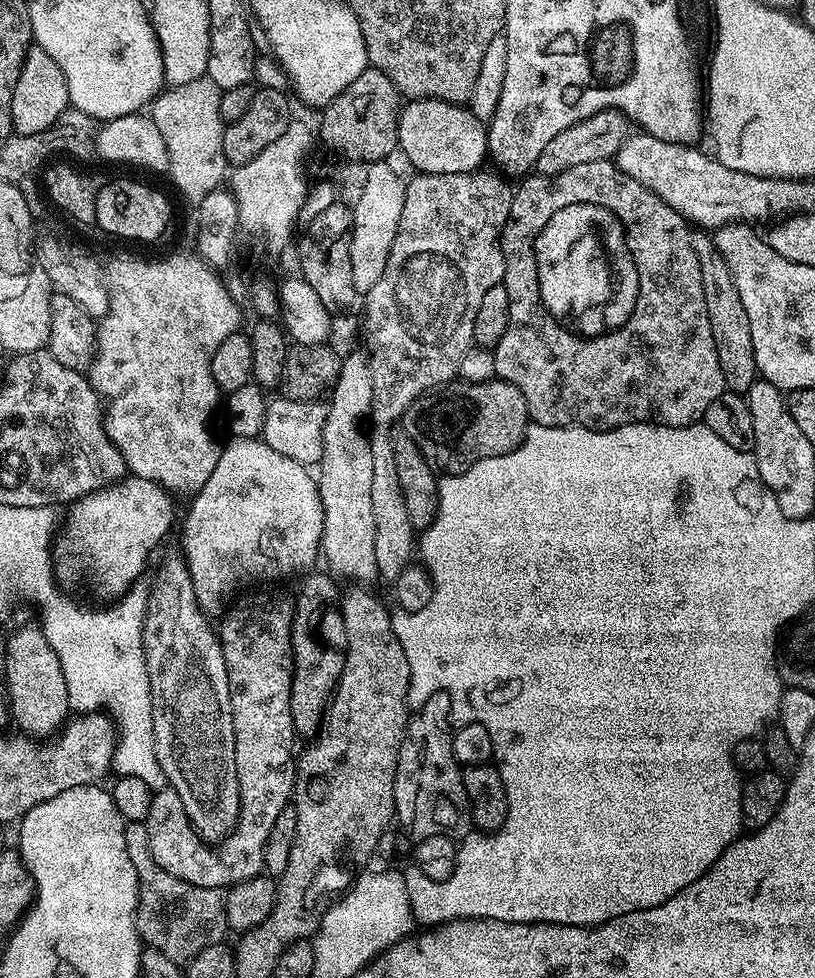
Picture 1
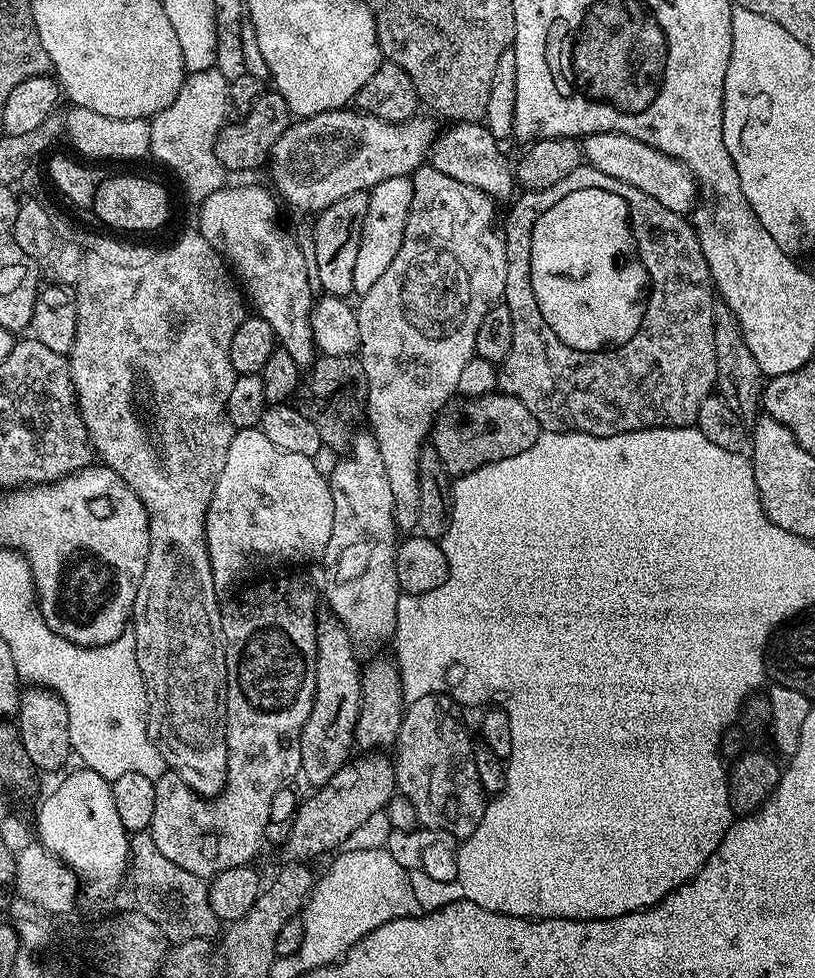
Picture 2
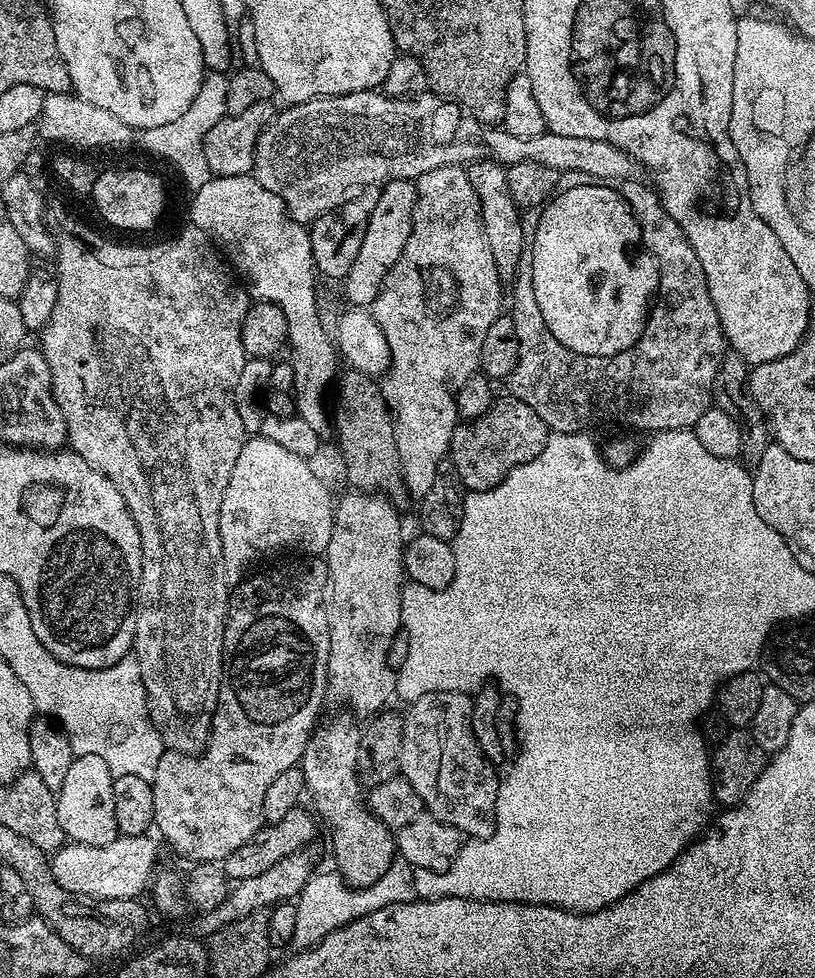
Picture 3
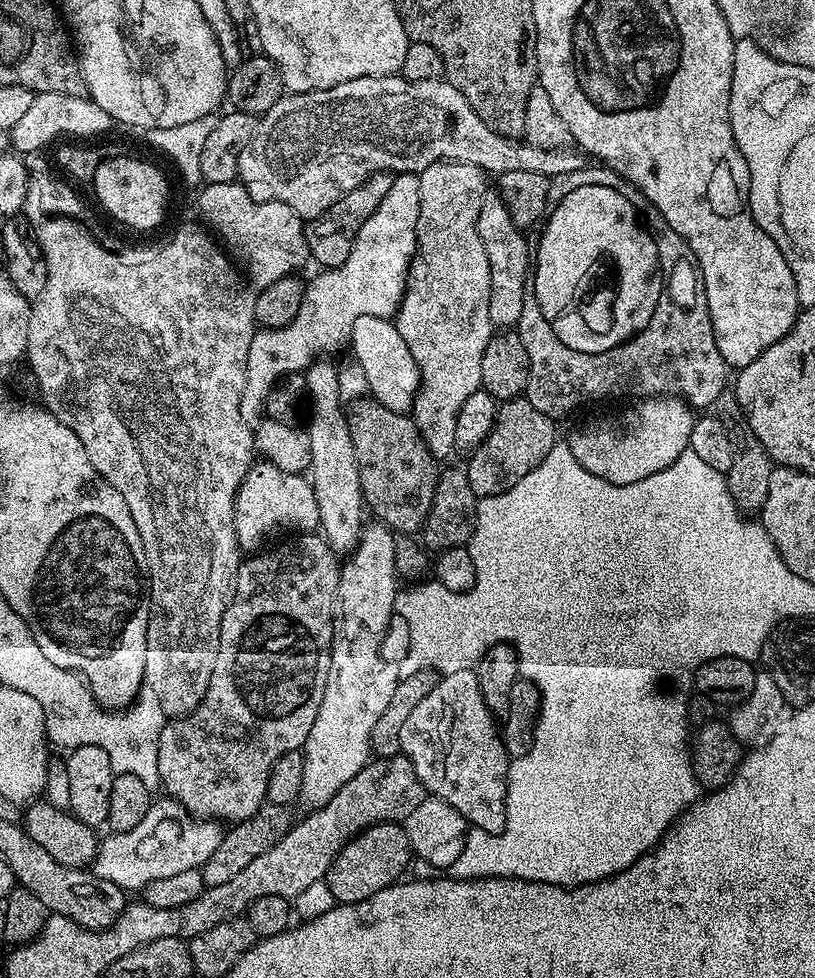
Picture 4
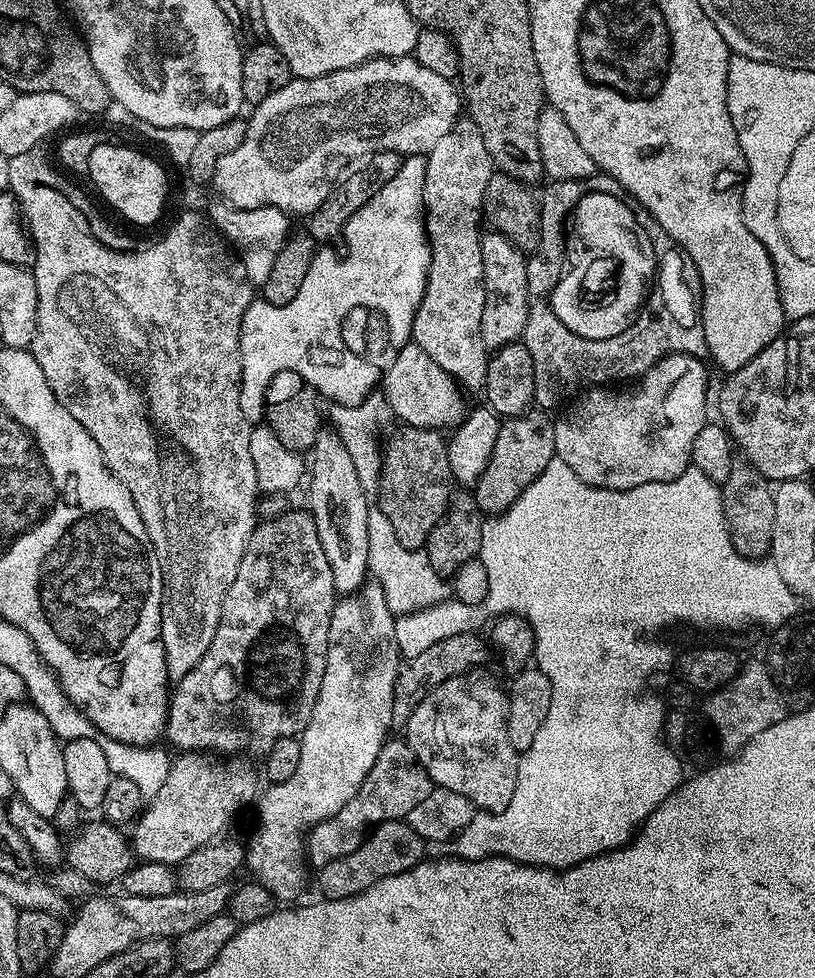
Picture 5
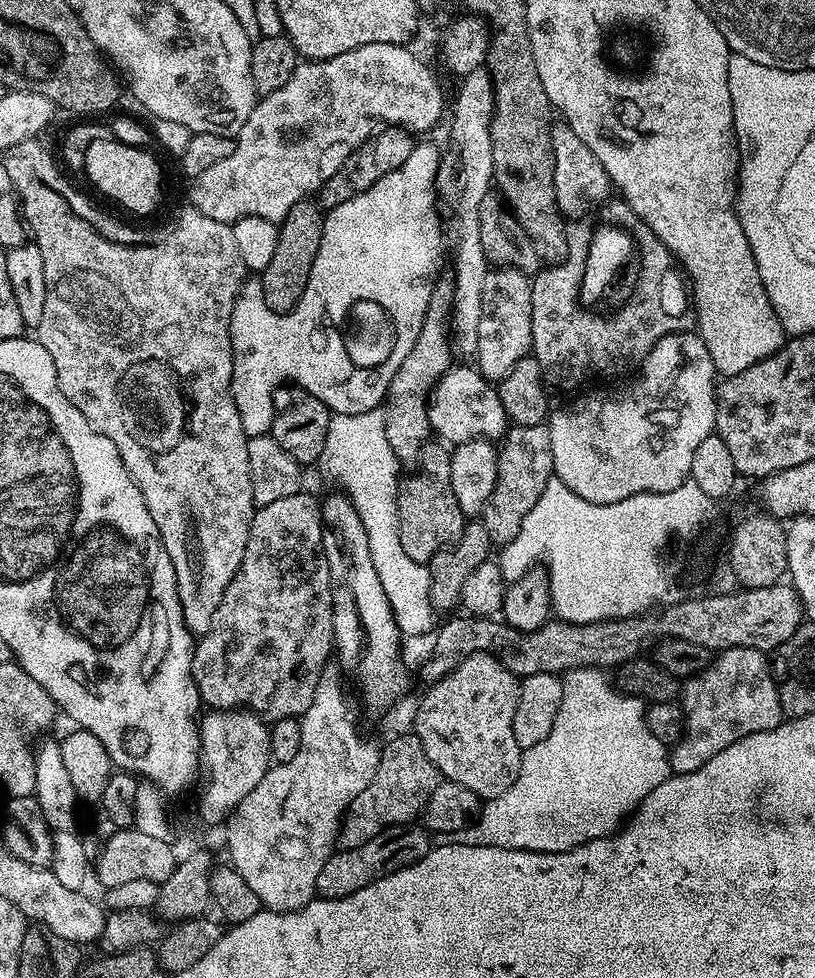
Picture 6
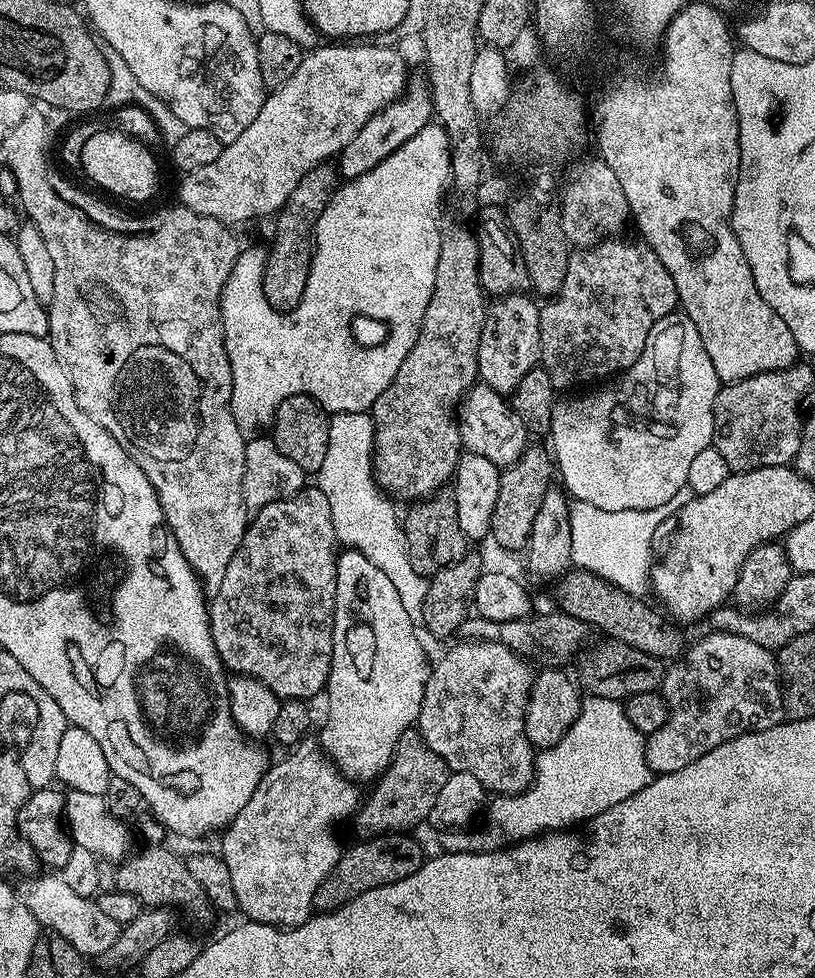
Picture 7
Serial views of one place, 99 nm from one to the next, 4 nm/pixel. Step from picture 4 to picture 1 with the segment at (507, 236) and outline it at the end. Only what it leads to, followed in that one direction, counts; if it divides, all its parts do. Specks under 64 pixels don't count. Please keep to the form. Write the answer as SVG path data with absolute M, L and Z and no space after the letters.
M408 100L401 107L398 118L398 138L396 139L399 151L416 167L417 173L430 174L466 174L477 171L480 164L488 156L488 129L485 121L478 119L472 113L471 107L463 104L451 104L441 100Z

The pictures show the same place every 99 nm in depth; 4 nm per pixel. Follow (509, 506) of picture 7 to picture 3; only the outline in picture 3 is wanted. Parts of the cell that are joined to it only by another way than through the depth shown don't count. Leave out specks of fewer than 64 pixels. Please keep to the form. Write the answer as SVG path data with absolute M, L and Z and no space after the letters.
M511 398L493 399L486 414L457 423L452 435L450 459L461 484L468 492L481 492L498 486L518 466L538 458L546 446L550 430L530 406Z

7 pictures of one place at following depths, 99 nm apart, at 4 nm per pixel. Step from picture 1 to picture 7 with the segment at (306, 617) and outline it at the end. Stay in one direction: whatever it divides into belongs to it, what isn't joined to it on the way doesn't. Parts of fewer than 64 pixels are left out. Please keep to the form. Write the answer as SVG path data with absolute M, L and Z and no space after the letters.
M389 832L364 838L361 844L345 851L337 864L326 874L322 886L318 886L318 894L314 894L314 908L317 913L333 912L335 908L346 906L354 898L366 894L366 890L374 890L378 886L386 886L390 882L398 882L402 878L410 878L423 866L426 859L424 848L412 837L412 834Z

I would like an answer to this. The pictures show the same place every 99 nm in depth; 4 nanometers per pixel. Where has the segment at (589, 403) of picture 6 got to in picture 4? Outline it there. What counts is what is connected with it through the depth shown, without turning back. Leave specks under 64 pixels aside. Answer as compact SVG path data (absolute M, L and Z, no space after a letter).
M653 396L633 404L636 405L625 412L609 420L596 420L567 437L568 449L574 458L578 458L582 470L590 470L590 474L611 484L629 484L650 478L650 474L658 474L658 470L664 470L670 462L689 451L694 419L689 405L675 396Z

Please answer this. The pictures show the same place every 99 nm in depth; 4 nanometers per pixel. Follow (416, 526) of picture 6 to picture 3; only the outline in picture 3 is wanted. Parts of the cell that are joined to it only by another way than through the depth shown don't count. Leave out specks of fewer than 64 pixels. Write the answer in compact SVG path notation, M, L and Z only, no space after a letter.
M344 370L339 373L334 400L335 396L334 436L336 432L336 444L344 459L344 472L352 483L349 485L361 492L383 494L399 502L406 496L406 489L396 459L396 425L384 395L380 393L379 383L364 372Z

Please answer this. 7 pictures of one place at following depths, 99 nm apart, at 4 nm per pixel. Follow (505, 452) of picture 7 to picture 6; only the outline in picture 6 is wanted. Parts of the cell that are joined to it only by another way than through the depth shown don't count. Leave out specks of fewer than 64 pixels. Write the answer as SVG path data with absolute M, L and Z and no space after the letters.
M453 366L432 385L428 393L428 426L441 441L455 446L471 440L499 441L510 427L500 393L493 381L487 380L475 367Z

